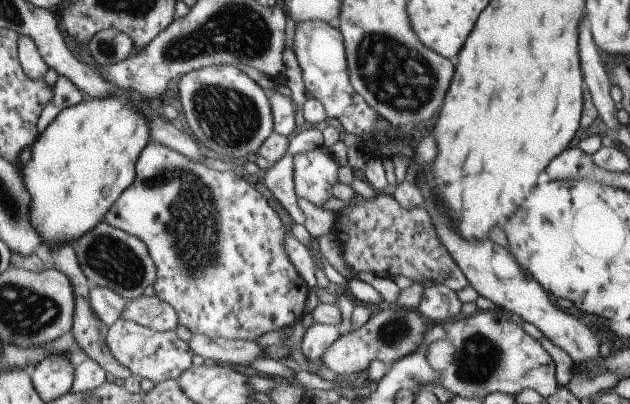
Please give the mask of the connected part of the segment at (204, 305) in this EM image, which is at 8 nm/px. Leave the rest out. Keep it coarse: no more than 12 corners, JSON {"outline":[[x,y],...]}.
{"outline":[[149,142],[102,221],[209,339],[301,319],[263,195]]}

